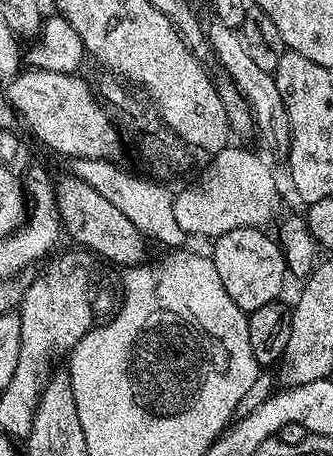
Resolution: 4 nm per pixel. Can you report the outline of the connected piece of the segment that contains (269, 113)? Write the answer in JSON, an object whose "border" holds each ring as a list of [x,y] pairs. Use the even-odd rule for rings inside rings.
{"border":[[[216,20],[210,21],[207,26],[207,44],[208,47],[217,53],[217,60],[225,69],[224,74],[230,81],[233,81],[239,88],[242,96],[247,100],[249,111],[253,116],[253,125],[256,133],[261,133],[261,138],[267,145],[273,146],[275,153],[281,157],[281,160],[288,159],[289,145],[291,144],[291,120],[287,116],[287,104],[283,104],[283,96],[279,96],[279,84],[273,74],[263,72],[263,68],[259,68],[259,64],[255,64],[255,59],[247,53],[247,44],[243,44],[240,29],[232,30],[227,28],[227,24]]]}

